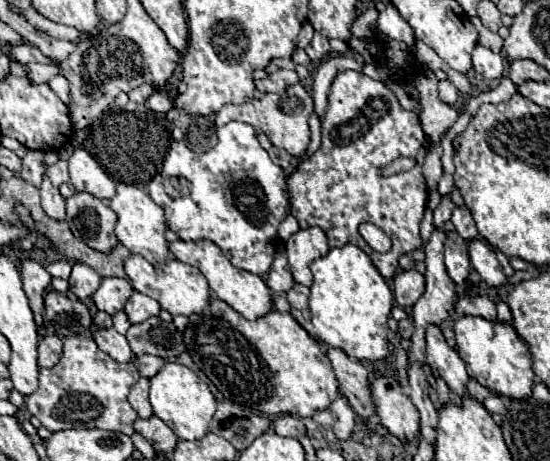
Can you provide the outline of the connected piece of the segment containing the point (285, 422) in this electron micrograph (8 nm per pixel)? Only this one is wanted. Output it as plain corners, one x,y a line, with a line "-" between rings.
280,415
274,421
274,431
282,437
296,437
298,433
304,433
304,423
292,415

